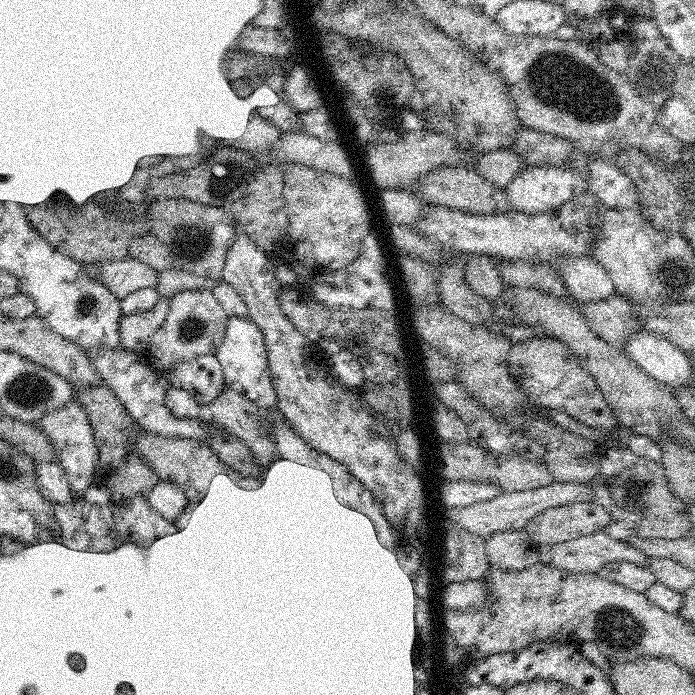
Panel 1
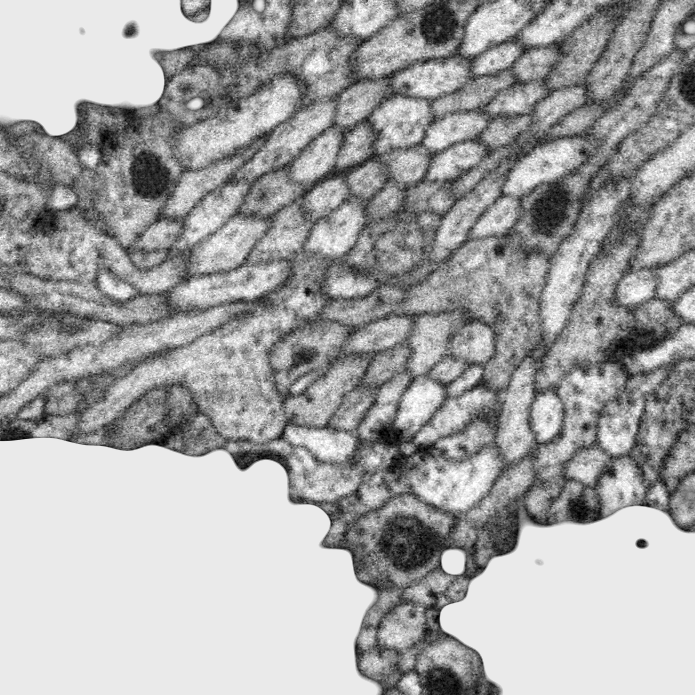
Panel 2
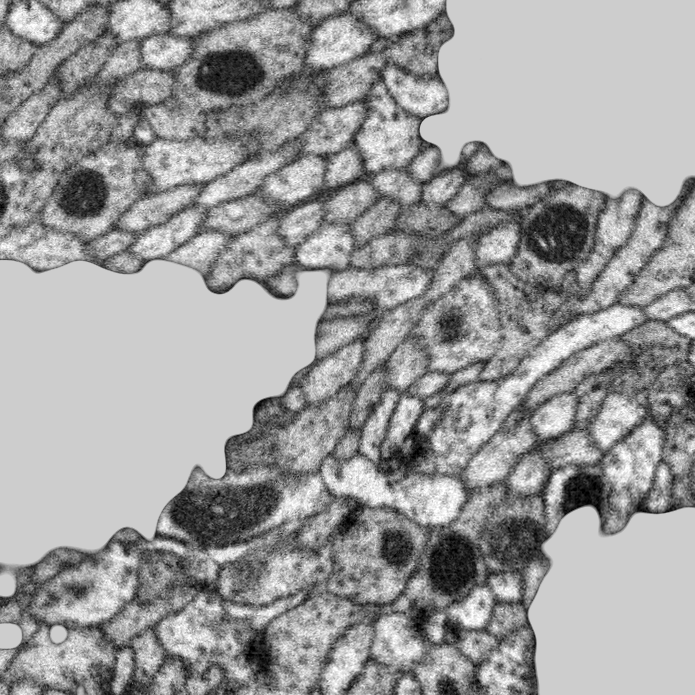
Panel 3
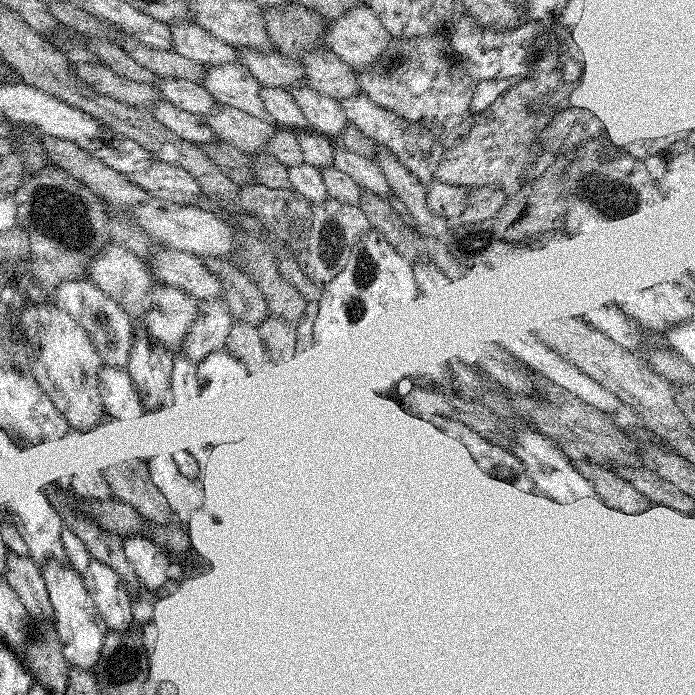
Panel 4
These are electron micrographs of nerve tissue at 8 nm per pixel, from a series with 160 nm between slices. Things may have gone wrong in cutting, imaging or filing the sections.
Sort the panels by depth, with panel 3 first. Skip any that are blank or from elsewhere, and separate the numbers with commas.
3, 2, 4, 1

